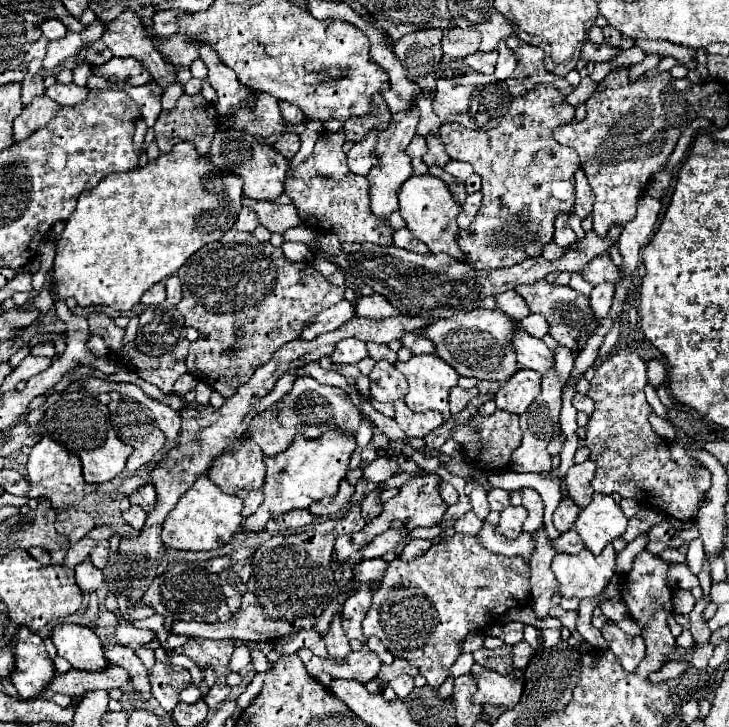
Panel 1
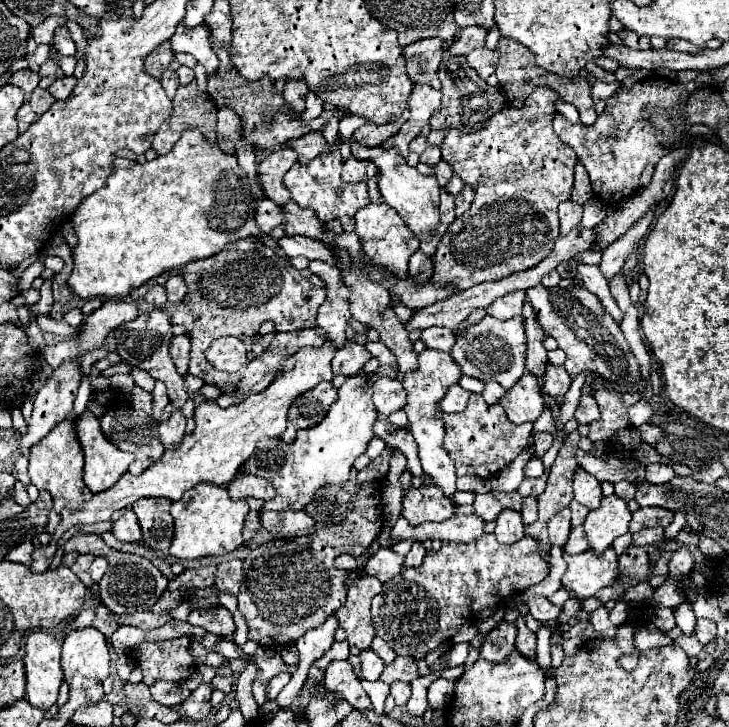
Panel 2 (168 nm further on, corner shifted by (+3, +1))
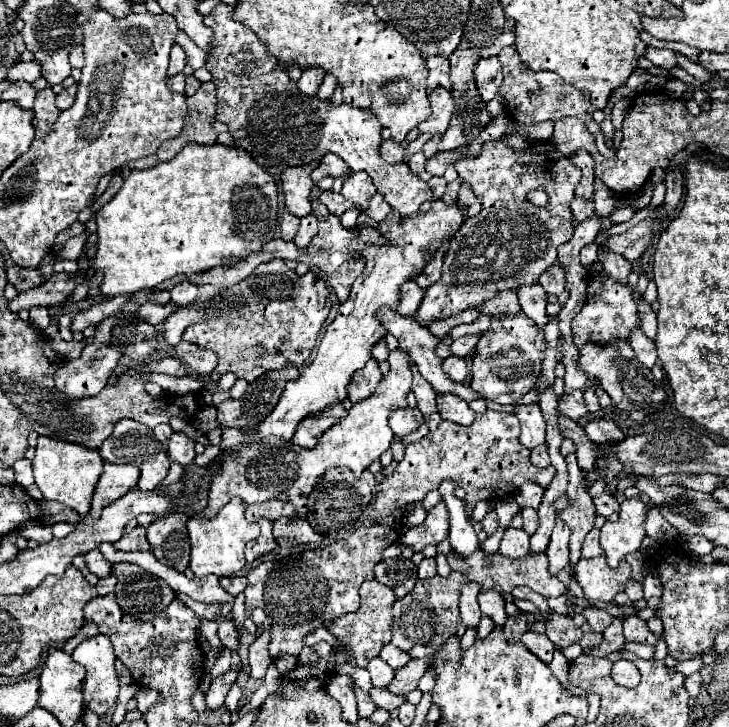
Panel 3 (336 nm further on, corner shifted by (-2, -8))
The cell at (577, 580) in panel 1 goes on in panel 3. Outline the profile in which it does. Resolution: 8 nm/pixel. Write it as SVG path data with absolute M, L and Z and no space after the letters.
M597 556L597 558L589 558L589 560L581 558L573 570L575 570L577 584L581 586L585 598L591 602L611 602L615 598L615 594L625 590L625 584L631 578L631 568L625 560L619 562L619 568L609 568L605 562L605 556Z

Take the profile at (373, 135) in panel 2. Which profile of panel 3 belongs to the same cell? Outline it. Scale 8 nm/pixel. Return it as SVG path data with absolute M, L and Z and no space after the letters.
M413 128L407 138L403 142L395 142L395 140L383 140L381 146L379 146L379 152L381 152L381 158L389 164L395 164L395 162L403 162L403 154L405 154L405 148L411 140L417 138L417 128Z

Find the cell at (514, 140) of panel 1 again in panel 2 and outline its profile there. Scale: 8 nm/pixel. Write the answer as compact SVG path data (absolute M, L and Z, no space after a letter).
M536 87L530 99L526 99L526 107L508 107L498 111L476 133L462 135L454 129L446 131L446 139L442 143L442 159L450 163L454 173L474 189L474 201L464 217L454 219L454 223L448 227L438 243L432 259L432 283L436 287L452 285L458 293L462 293L478 283L498 281L512 273L528 271L550 255L554 241L560 235L558 203L570 199L574 165L578 161L574 149L562 143L560 137L552 131L556 99L558 95L554 95L554 91L546 87Z

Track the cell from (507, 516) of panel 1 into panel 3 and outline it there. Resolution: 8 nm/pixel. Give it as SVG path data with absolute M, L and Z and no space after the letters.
M507 528L499 552L507 558L521 558L529 552L529 534L523 528Z

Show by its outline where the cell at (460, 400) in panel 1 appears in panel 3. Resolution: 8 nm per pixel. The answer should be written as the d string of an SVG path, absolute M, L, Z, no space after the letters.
M441 394L437 396L437 408L443 420L457 422L457 424L471 424L475 418L475 412L469 408L465 400L459 400L453 394Z

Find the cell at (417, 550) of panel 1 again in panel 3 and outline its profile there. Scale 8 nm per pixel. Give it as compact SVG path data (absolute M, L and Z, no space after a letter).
M423 558L421 564L417 566L419 570L419 578L421 580L427 580L427 578L433 578L437 574L437 566L435 566L435 560L433 558Z

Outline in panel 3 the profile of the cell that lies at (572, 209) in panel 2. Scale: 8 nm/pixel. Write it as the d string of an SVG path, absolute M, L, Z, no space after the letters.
M575 198L571 202L571 212L573 212L573 226L579 226L583 220L593 216L593 200Z

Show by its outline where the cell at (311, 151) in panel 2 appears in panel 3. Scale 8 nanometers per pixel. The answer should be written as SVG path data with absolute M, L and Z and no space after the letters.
M325 154L321 160L319 160L319 164L317 164L317 168L311 172L311 180L313 182L319 182L321 178L325 178L325 176L341 176L341 174L345 174L347 172L347 166L345 166L345 162L339 158L339 156L335 156L335 154Z

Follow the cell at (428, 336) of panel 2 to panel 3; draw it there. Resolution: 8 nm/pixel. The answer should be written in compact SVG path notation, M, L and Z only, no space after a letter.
M471 334L471 336L461 336L457 340L453 340L453 344L449 346L453 356L467 356L475 350L475 344L479 340L479 334Z

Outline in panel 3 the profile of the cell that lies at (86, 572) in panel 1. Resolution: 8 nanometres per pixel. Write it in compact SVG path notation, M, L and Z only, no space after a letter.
M91 550L85 554L85 564L87 564L87 570L91 574L95 574L97 578L105 578L111 574L111 564L105 560L105 556L99 552L99 550Z

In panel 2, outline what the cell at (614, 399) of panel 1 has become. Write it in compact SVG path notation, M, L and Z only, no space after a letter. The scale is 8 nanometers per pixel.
M596 389L594 397L600 405L600 419L590 423L590 439L594 443L606 443L612 439L612 435L620 429L630 427L628 419L628 407L632 407L640 395L630 391L616 391L616 389Z

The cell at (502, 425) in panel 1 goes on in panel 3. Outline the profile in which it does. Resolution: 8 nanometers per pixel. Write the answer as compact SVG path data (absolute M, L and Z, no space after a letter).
M495 410L477 414L471 426L459 426L455 422L443 420L435 432L429 432L419 442L409 444L393 474L383 478L375 476L375 508L371 508L375 516L365 520L351 536L323 548L287 556L283 560L261 562L249 570L249 584L245 588L245 612L263 608L273 620L269 656L297 656L305 648L307 634L329 626L331 620L359 608L359 586L373 578L373 566L381 560L383 550L401 536L399 510L405 510L405 506L411 502L423 500L425 494L435 490L445 478L455 480L467 492L465 504L469 514L475 502L505 498L527 480L533 480L545 488L553 480L555 468L533 466L529 456L531 450L523 448L519 442L517 416Z

